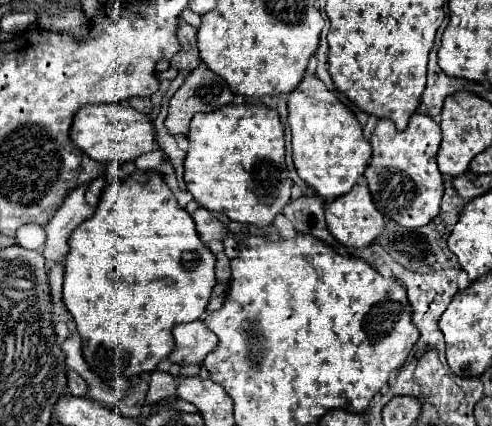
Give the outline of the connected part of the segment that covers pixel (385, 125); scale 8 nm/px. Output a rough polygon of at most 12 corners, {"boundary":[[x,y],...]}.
{"boundary":[[379,119],[365,179],[377,209],[409,229],[439,213],[439,123]]}

